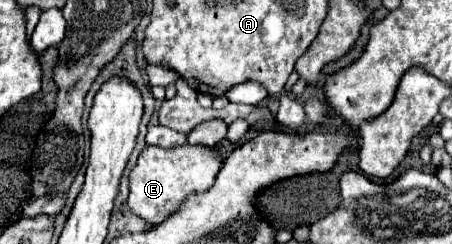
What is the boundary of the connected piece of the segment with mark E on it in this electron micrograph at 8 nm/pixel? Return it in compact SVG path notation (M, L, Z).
M182 144L176 148L146 146L138 156L138 164L130 172L130 196L128 206L134 214L144 218L150 226L158 226L168 214L172 214L190 192L208 190L214 184L224 158L208 146Z

